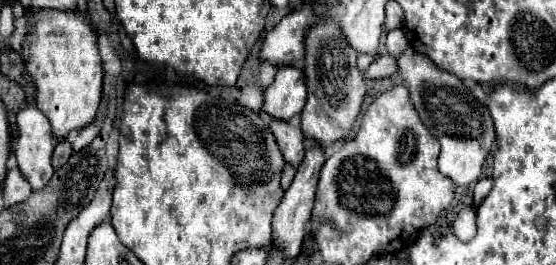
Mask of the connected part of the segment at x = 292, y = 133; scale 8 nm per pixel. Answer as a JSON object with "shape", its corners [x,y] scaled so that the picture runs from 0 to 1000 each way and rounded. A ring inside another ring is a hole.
{"shape":[[[487,445],[484,460],[484,483],[491,491],[498,536],[502,536],[502,558],[513,589],[516,611],[523,619],[538,619],[545,604],[545,574],[552,558],[552,528],[549,528],[549,506],[541,483],[527,483],[523,460],[513,460],[513,453],[498,453],[498,445]]]}

